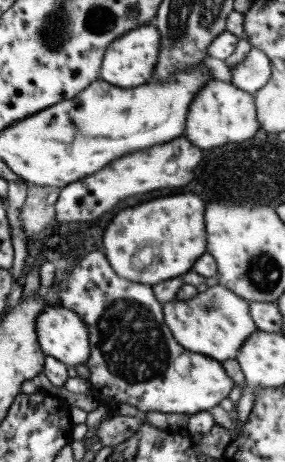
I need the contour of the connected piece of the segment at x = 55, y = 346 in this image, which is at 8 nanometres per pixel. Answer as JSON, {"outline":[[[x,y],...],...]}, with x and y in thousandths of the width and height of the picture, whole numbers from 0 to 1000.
{"outline":[[[165,658],[161,667],[126,690],[126,719],[133,745],[158,771],[182,771],[221,788],[267,794],[302,788],[316,773],[316,738],[309,708],[295,701],[288,686],[260,673],[214,662]]]}

